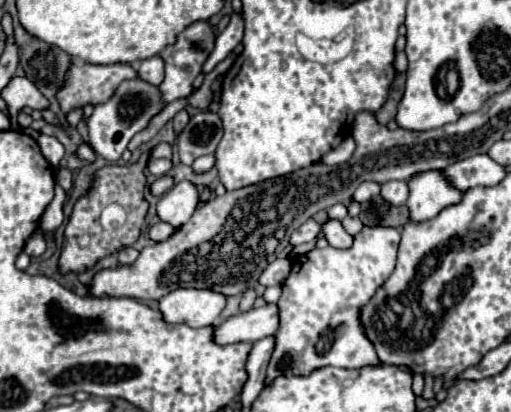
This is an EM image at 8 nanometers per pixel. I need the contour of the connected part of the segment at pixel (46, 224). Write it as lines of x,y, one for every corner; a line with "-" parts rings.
59,184
55,186
55,198
53,202
47,206
45,214
41,216
41,232
43,234
55,234
55,230
61,226
63,222
63,200
65,200
65,190
59,188

